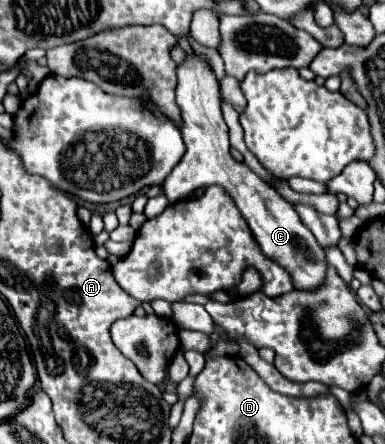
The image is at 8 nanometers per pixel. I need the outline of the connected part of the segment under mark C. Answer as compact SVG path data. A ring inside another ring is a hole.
M196 51L186 53L186 59L176 69L178 87L176 87L176 105L182 115L182 139L186 153L180 163L164 181L164 193L168 201L180 201L190 197L196 189L204 185L224 185L228 195L234 199L236 207L248 221L262 253L284 267L298 291L316 291L326 281L326 255L312 231L300 221L292 203L288 203L274 187L264 183L246 163L236 161L230 155L228 125L222 117L218 79L210 63Z

